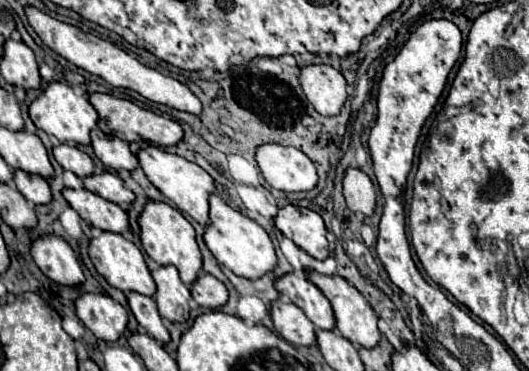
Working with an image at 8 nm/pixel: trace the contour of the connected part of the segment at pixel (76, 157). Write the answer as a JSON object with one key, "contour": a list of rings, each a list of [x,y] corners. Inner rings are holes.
{"contour":[[[58,144],[54,146],[52,150],[54,158],[58,160],[58,164],[66,170],[72,170],[76,176],[84,178],[84,176],[90,176],[94,172],[94,164],[92,164],[92,158],[82,152],[78,146],[70,146],[70,144]]]}

